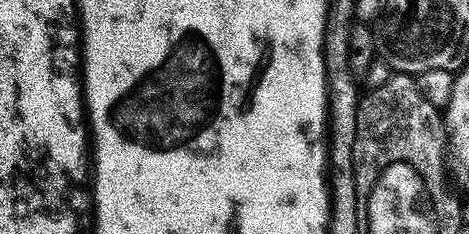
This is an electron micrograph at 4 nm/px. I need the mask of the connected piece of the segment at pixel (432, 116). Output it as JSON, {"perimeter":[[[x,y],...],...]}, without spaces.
{"perimeter":[[[395,72],[388,82],[362,95],[353,111],[355,139],[351,142],[351,174],[355,177],[354,197],[366,200],[375,181],[387,165],[404,162],[426,180],[443,178],[449,162],[449,135],[440,107],[429,104],[412,75]]]}

